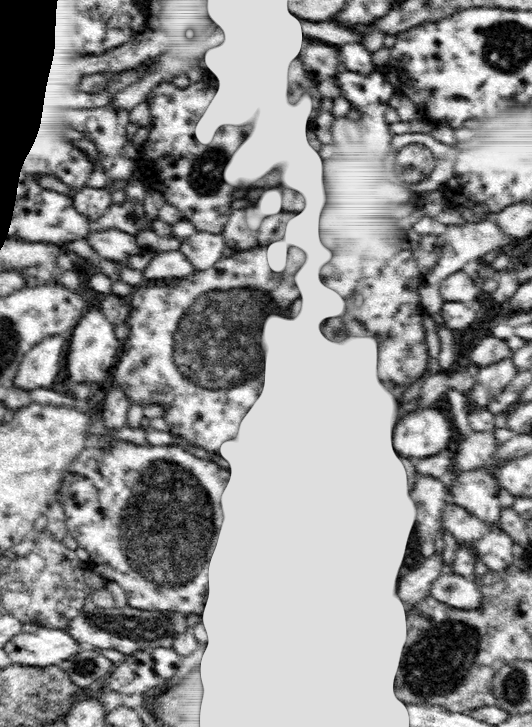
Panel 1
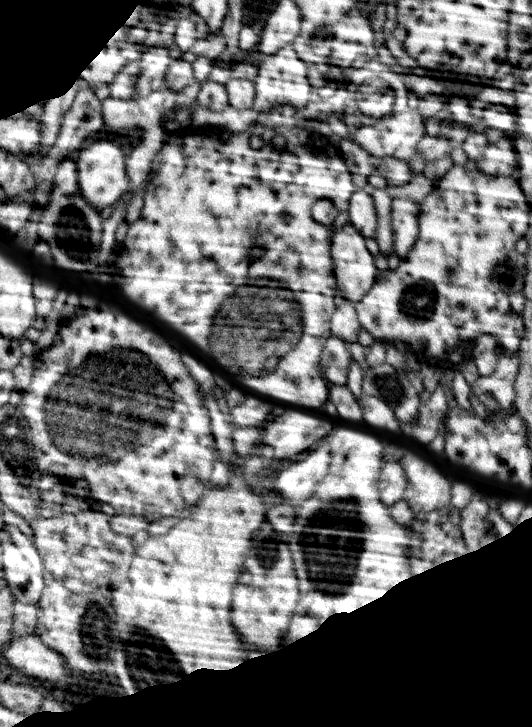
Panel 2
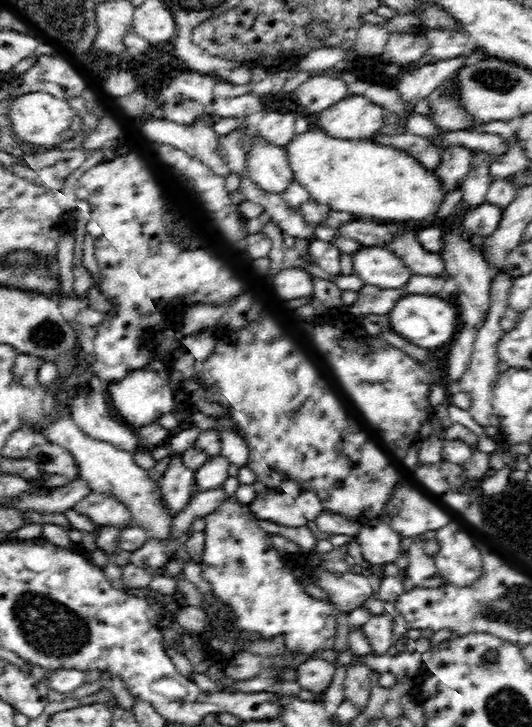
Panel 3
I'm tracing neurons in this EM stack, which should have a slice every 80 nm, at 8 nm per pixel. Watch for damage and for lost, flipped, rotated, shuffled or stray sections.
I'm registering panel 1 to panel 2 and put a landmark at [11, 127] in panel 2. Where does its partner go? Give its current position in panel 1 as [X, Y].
[495, 513]

